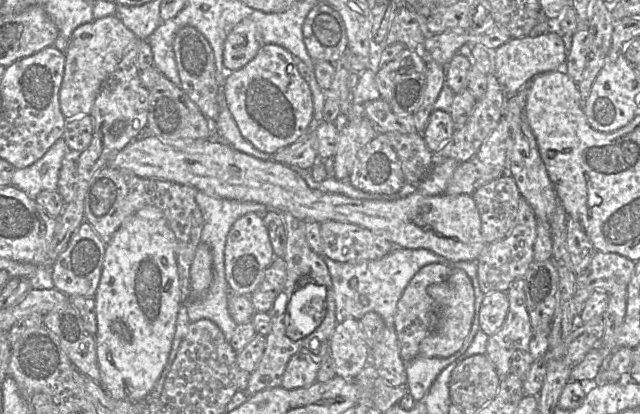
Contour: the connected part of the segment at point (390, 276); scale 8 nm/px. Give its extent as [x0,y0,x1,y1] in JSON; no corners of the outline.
[321,247,485,327]

